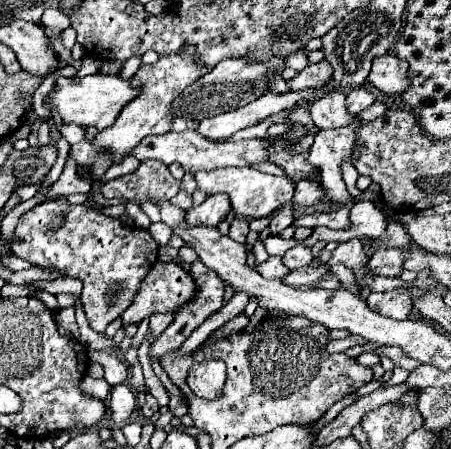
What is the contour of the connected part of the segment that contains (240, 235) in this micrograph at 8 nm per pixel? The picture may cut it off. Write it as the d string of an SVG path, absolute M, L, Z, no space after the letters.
M236 218L236 220L230 224L230 232L228 232L228 236L230 236L232 240L244 244L244 242L246 242L246 234L248 234L248 230L250 230L250 228L248 228L248 222L242 220L242 218Z

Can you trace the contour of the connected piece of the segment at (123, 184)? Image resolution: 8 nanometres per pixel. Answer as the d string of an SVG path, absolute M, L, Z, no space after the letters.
M146 160L136 172L120 176L102 184L104 198L126 198L128 202L158 202L170 200L180 190L180 180L176 180L168 166L158 160Z

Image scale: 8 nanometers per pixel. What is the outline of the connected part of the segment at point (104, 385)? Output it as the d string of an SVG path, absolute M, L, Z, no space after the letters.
M85 376L80 382L80 389L86 393L92 394L99 400L105 400L111 391L111 386L104 380L90 378Z

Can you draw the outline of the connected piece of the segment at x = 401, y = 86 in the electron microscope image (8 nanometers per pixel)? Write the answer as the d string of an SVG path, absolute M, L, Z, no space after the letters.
M384 54L374 60L368 82L384 94L404 94L408 90L408 62L394 54Z

